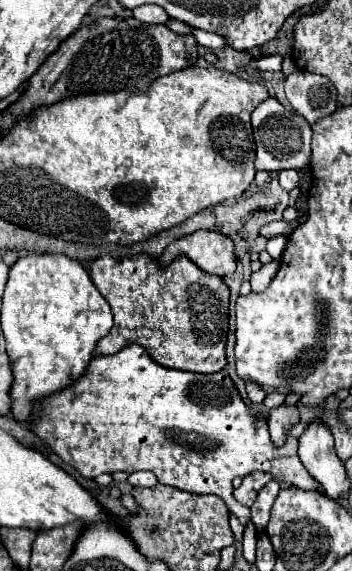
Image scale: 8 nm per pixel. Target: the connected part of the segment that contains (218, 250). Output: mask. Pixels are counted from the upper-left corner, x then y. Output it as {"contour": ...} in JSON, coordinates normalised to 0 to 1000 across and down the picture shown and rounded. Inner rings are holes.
{"contour":[[[551,405],[517,419],[483,426],[466,443],[449,450],[449,464],[477,468],[500,450],[528,447],[545,461],[557,461],[585,478],[636,485],[653,482],[670,468],[665,426],[631,408],[608,405]]]}

